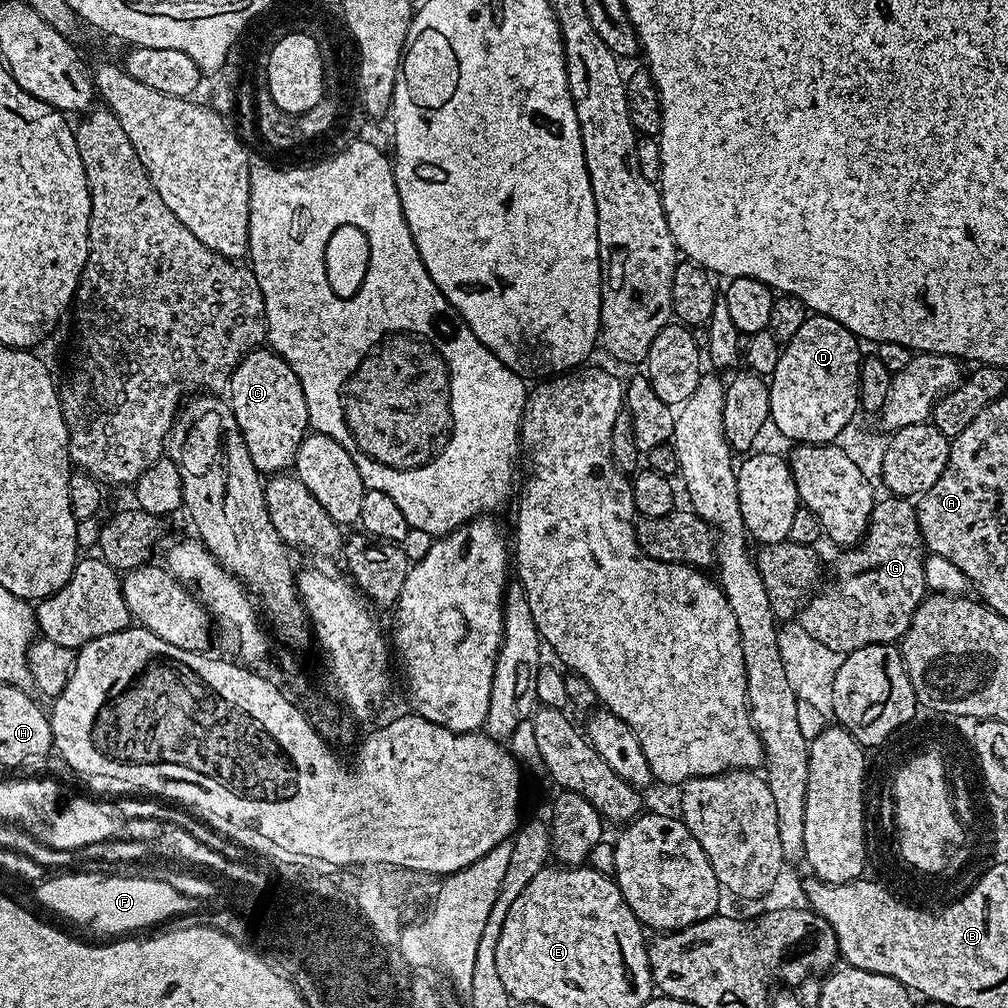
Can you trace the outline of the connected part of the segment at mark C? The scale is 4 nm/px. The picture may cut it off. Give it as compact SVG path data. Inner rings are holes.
M261 346L241 358L226 388L232 391L230 407L254 466L262 474L280 474L291 469L298 446L310 432L306 394L302 394L298 374L271 347Z

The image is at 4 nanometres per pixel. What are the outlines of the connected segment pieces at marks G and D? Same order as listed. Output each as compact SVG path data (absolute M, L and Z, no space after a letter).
M888 494L885 497L885 500L884 497L877 499L862 543L849 547L845 551L848 553L837 562L836 581L825 592L817 591L799 609L798 621L806 633L810 634L810 638L822 642L823 646L828 646L830 650L847 654L871 644L896 644L904 639L918 606L926 597L926 549L920 539L916 505L911 499L903 496Z
M810 314L802 322L798 334L790 338L782 348L778 358L778 370L770 377L771 427L776 427L786 439L796 444L831 444L839 441L842 430L853 423L855 412L860 408L860 362L861 341L853 332L846 330L834 318Z

